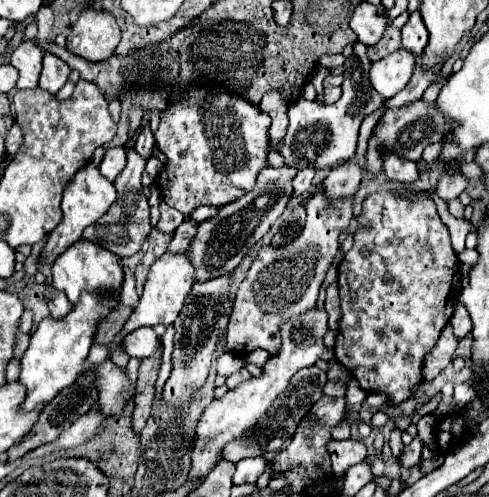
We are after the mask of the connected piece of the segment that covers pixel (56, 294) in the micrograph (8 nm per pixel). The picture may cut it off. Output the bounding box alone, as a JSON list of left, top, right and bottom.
[44,286,74,318]

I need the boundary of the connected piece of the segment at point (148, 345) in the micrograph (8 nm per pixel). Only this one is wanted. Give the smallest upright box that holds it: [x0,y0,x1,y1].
[124,328,160,358]

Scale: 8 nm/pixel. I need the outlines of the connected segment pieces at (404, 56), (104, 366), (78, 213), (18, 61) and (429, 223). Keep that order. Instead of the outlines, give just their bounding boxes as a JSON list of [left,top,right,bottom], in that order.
[[368,48,414,100],[96,360,132,416],[40,162,116,264],[10,42,42,90],[334,192,462,406]]

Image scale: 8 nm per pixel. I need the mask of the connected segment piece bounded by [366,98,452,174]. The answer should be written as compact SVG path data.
M424 98L416 100L416 104L406 104L404 108L398 108L398 110L396 108L386 110L386 114L380 120L380 124L376 126L374 136L368 142L368 152L366 152L368 170L372 174L378 174L382 170L380 146L386 146L386 148L398 152L402 158L418 162L422 158L424 148L430 142L440 142L444 132L448 132L448 128L452 128L452 124L448 124L448 120L444 120L444 114L440 112L440 108L436 108L436 102L428 104L428 102L424 102Z

